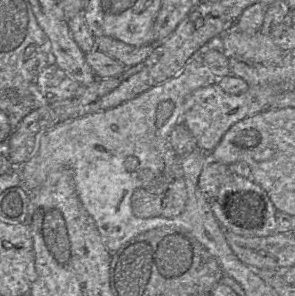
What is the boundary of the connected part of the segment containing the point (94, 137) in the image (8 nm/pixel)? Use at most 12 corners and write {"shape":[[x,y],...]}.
{"shape":[[195,52],[178,74],[50,129],[20,167],[31,192],[72,169],[115,253],[176,217],[135,216],[166,190],[185,100],[216,81]]}

